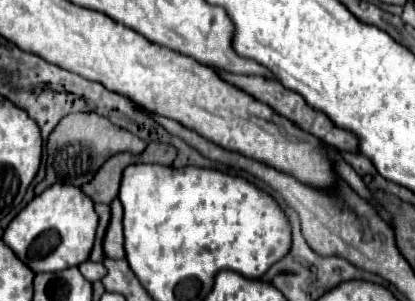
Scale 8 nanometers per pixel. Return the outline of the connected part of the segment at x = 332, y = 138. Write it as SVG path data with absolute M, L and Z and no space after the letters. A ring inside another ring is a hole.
M212 67L212 69L220 75L220 79L224 79L226 83L230 83L230 85L234 85L234 87L246 91L246 93L252 95L254 99L258 99L258 101L270 105L278 115L290 119L290 121L292 121L294 125L298 125L302 131L306 131L306 133L318 137L320 141L324 141L324 143L328 143L328 145L334 145L334 147L340 149L340 151L352 151L352 153L358 151L358 139L356 139L352 133L348 133L348 131L336 127L324 113L312 109L298 93L294 93L294 91L282 87L276 79L272 79L272 77L262 77L262 75L236 75L236 73L228 73L228 71L224 71L224 69L216 69L216 67Z

